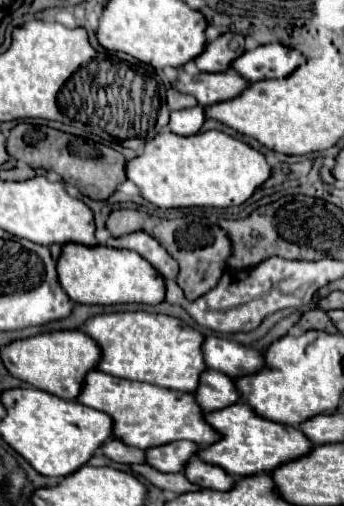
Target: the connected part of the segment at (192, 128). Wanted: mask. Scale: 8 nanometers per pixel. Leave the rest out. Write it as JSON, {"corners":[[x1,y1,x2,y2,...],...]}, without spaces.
{"corners":[[191,107,191,109,181,109,181,111,171,111,169,117,169,131,173,131,175,135,195,135,199,133,201,125,205,121,203,115,203,107]]}

